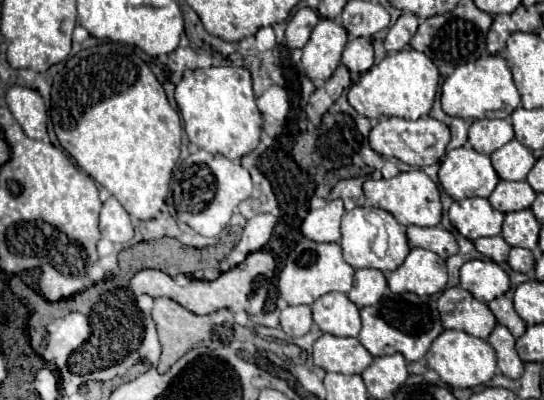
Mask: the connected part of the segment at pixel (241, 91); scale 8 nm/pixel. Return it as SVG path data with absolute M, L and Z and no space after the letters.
M212 66L194 70L176 86L176 104L184 120L190 142L210 154L222 154L228 160L240 160L256 150L262 132L262 114L252 92L252 76L246 68Z

